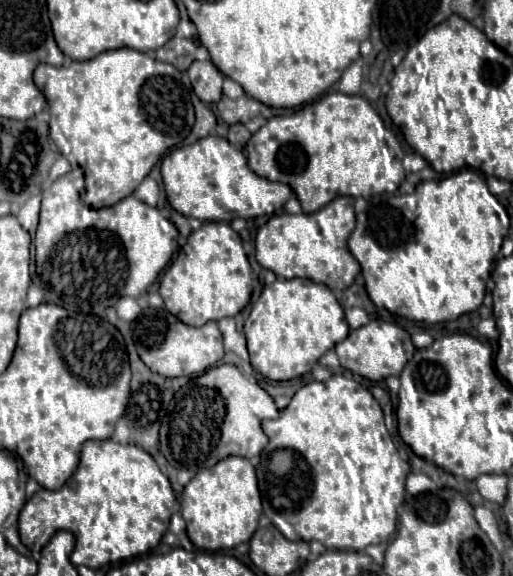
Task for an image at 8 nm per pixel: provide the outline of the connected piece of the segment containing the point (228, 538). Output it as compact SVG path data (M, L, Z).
M229 456L211 468L199 470L185 486L181 496L181 514L185 518L186 533L201 550L227 550L241 542L249 542L257 530L261 510L255 468L241 456Z

